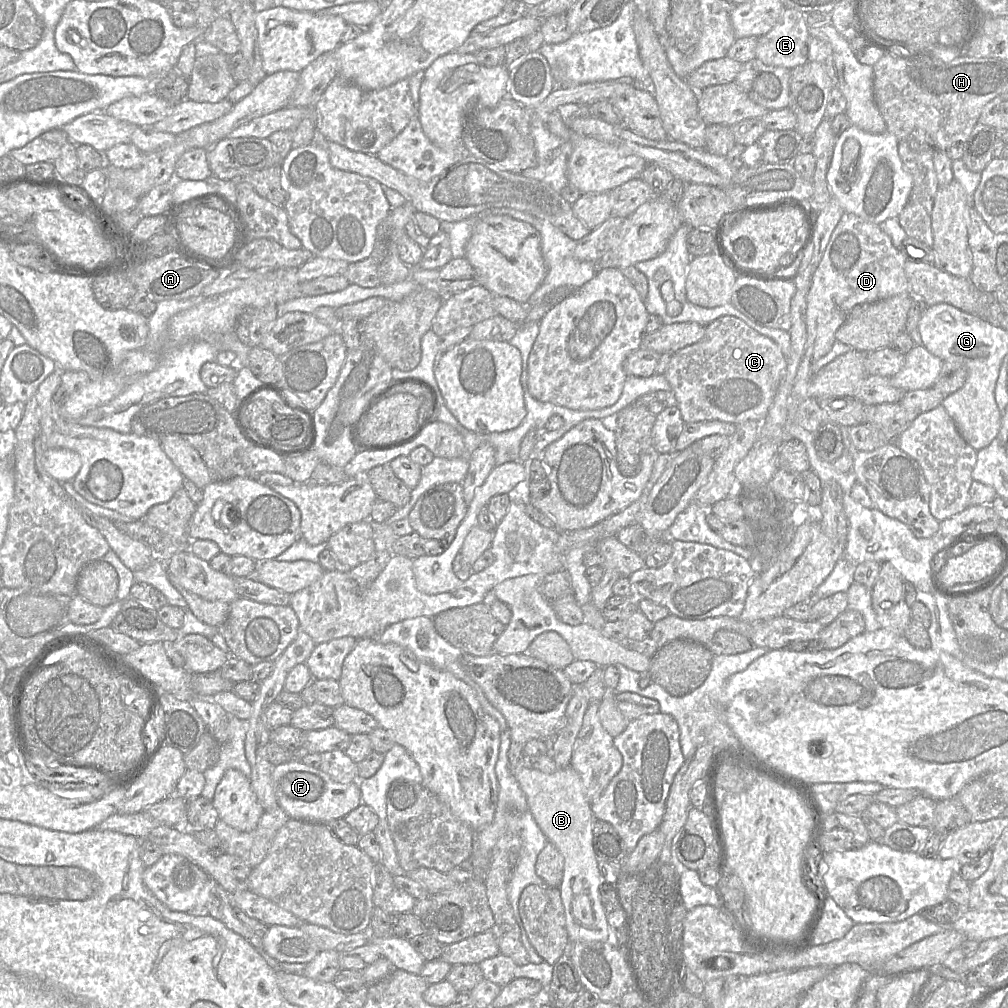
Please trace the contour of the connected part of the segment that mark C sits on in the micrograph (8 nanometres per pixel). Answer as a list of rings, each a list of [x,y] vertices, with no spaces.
[[[721,316],[705,327],[705,335],[701,340],[672,355],[664,376],[685,423],[720,420],[739,424],[747,420],[765,420],[786,368],[787,358],[772,339],[734,316]]]

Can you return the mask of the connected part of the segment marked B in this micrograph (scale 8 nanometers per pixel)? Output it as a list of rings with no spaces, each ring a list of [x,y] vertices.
[[[522,765],[516,768],[514,776],[526,796],[535,822],[548,842],[552,843],[564,858],[564,873],[559,890],[570,942],[612,941],[608,913],[601,903],[599,892],[604,881],[593,848],[595,817],[583,792],[579,775],[571,766],[558,768],[554,773],[546,774]]]

